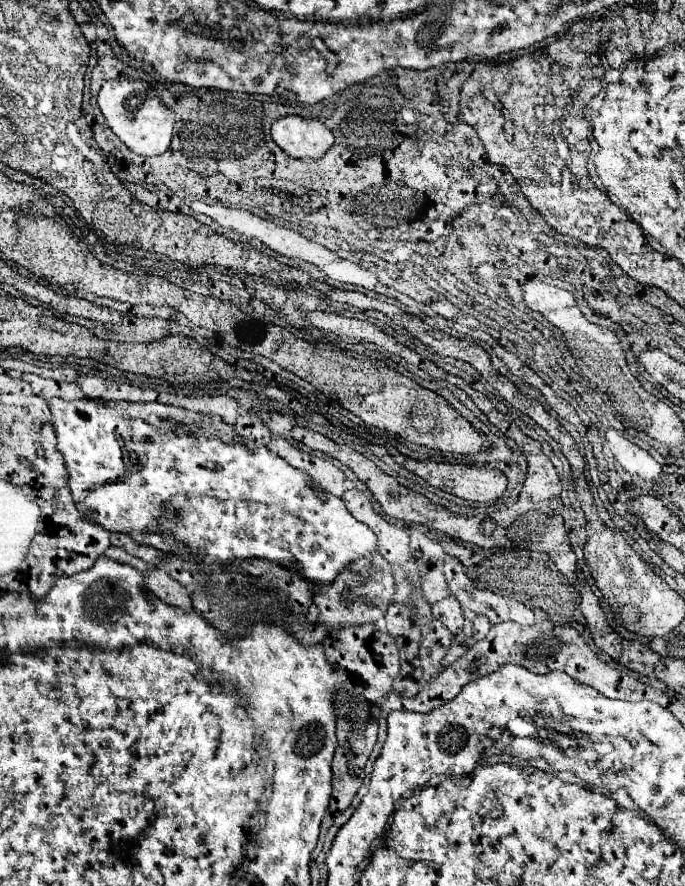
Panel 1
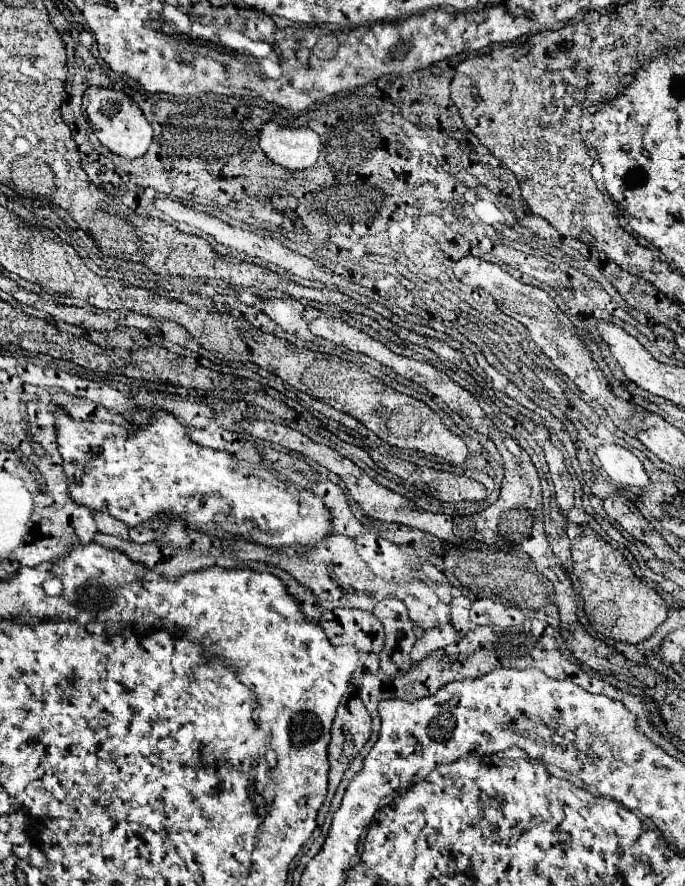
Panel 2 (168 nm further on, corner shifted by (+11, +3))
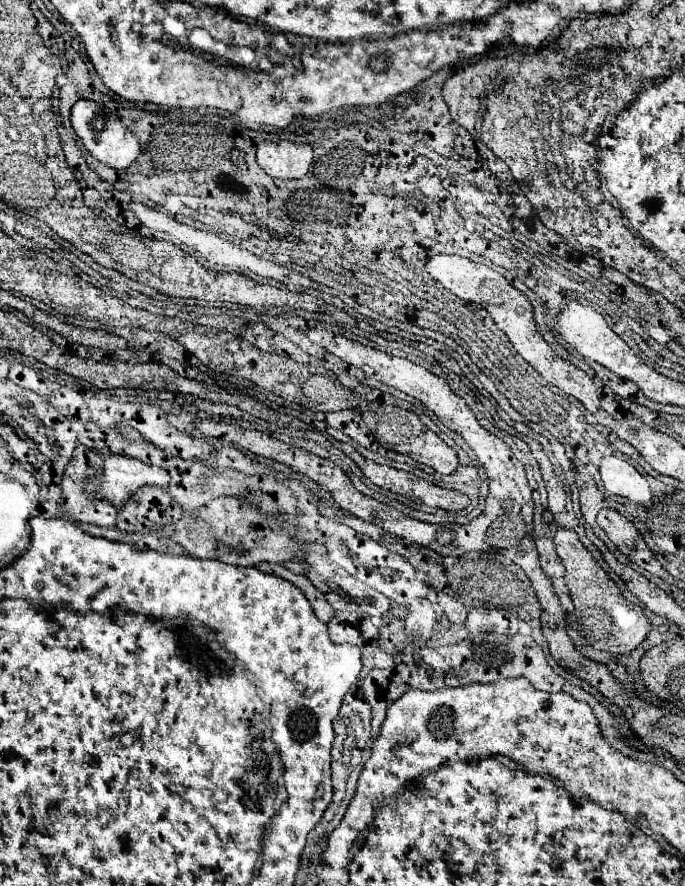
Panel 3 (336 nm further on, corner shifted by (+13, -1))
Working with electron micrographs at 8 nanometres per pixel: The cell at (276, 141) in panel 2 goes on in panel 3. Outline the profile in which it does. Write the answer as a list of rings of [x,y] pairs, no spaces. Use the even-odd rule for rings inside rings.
[[[262,140],[256,152],[258,164],[274,178],[304,178],[312,164],[312,146],[298,142]]]

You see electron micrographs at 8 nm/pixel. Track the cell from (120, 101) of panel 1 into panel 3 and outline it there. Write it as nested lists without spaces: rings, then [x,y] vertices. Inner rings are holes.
[[[78,100],[72,106],[72,116],[70,116],[72,128],[76,130],[76,134],[80,136],[82,144],[86,146],[86,150],[98,158],[100,162],[112,166],[112,168],[128,168],[134,164],[134,160],[140,154],[140,140],[134,132],[130,132],[124,122],[112,114],[104,104],[94,102],[94,100]]]

